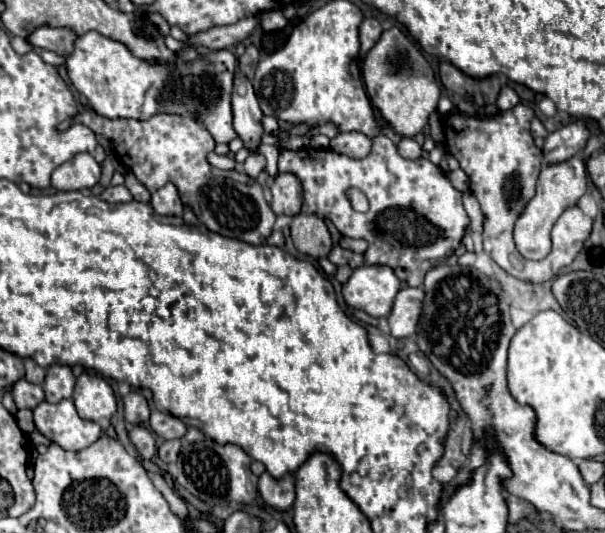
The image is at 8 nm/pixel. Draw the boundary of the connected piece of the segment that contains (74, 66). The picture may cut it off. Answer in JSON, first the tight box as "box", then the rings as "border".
{"box":[66,31,238,143],"border":[[[88,31],[80,35],[74,43],[74,51],[66,55],[66,71],[70,83],[76,87],[78,93],[86,95],[90,107],[108,119],[150,119],[156,113],[200,113],[200,123],[212,133],[216,143],[230,143],[238,137],[232,125],[232,107],[230,107],[230,93],[232,93],[232,79],[236,69],[236,57],[232,51],[222,49],[216,53],[206,53],[202,59],[186,63],[178,61],[172,65],[158,65],[148,63],[130,53],[130,49],[114,39],[108,39],[96,31]]]}

